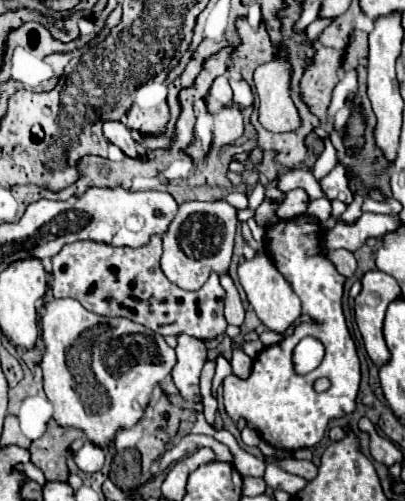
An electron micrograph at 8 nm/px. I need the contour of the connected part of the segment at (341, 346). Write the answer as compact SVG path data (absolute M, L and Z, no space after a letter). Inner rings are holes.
M309 214L279 220L267 228L265 250L269 258L273 260L281 276L289 282L293 292L301 298L303 314L319 322L297 324L293 334L287 336L283 342L263 348L253 360L251 376L245 382L233 378L233 374L223 380L223 400L227 414L233 420L245 418L248 427L259 432L271 446L283 450L315 446L323 438L331 420L343 418L345 414L351 414L355 410L355 398L361 382L357 348L343 314L345 276L335 270L321 244L321 224ZM305 336L313 336L325 346L325 358L313 372L301 376L293 368L293 348ZM317 378L329 378L331 386L325 392L315 392L313 384Z

